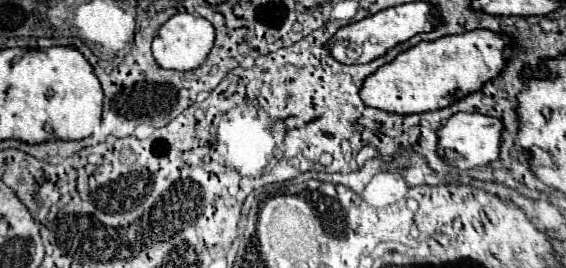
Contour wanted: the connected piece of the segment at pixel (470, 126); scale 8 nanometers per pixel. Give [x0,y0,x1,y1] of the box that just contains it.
[439,112,503,170]

